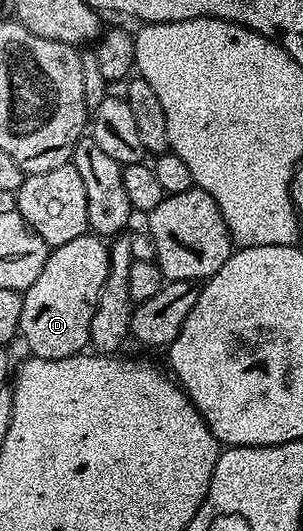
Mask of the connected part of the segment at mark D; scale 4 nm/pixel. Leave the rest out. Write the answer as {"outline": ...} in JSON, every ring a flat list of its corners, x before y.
{"outline":[[94,233,65,241,48,254,37,281,22,292,19,335,34,358,64,359,80,354,90,344,95,306,111,268,111,251,103,243]]}

